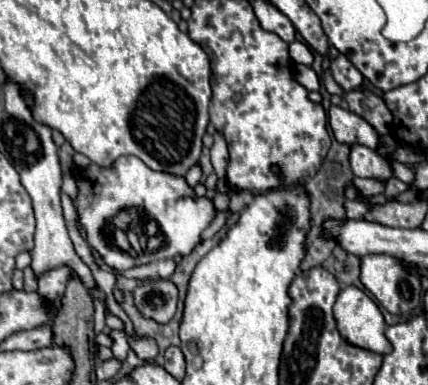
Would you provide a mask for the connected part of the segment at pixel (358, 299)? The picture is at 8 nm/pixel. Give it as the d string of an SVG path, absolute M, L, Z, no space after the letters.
M356 287L342 289L334 305L334 317L348 343L380 355L392 351L392 343L384 335L384 317L378 305L364 291Z

